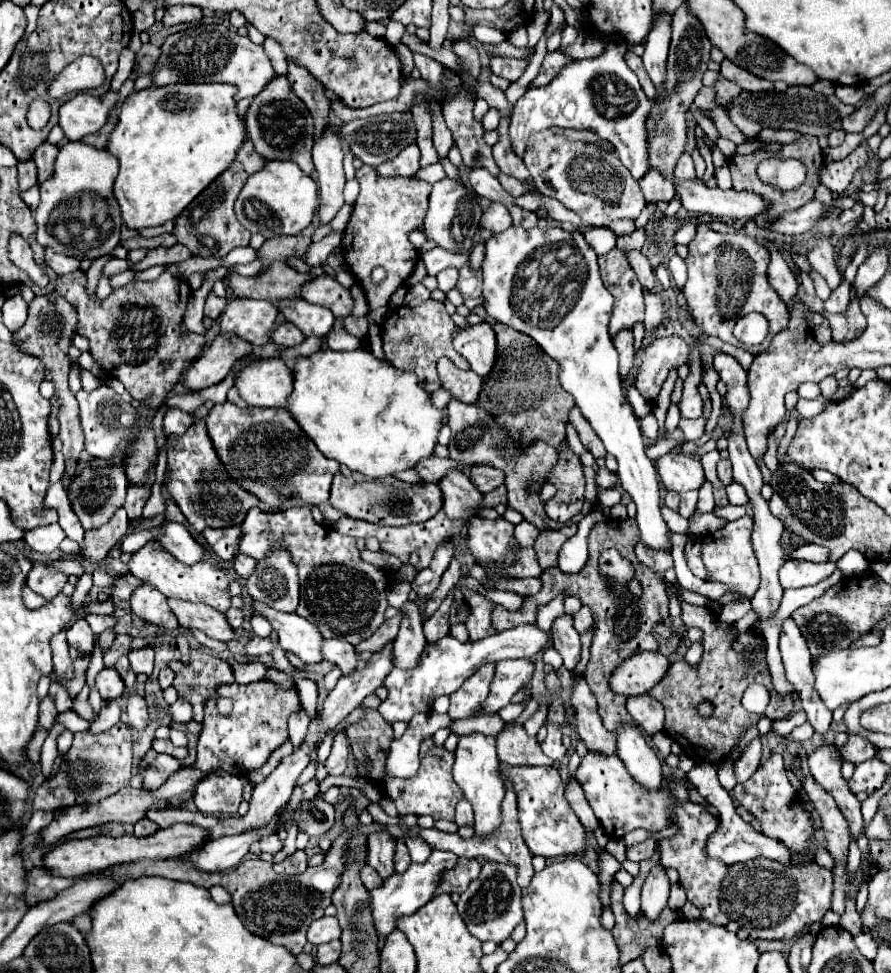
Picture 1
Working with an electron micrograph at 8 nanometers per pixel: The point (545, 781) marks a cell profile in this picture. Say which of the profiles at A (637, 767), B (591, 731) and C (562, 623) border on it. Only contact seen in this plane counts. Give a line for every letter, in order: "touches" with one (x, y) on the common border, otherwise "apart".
A: apart
B: apart
C: apart

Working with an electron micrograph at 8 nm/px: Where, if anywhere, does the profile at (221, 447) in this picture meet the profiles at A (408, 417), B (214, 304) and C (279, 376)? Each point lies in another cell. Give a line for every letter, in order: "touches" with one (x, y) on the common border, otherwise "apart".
A: touches (310, 438)
B: apart
C: touches (266, 407)

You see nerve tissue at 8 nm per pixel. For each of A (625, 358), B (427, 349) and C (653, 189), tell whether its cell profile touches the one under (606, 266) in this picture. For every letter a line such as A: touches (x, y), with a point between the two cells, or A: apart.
A: touches (621, 330)
B: apart
C: apart

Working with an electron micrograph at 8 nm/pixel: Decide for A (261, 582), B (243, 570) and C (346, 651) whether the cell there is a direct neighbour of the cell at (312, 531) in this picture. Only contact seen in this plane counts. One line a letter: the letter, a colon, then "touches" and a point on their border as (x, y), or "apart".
A: touches (296, 568)
B: touches (249, 555)
C: touches (342, 640)

